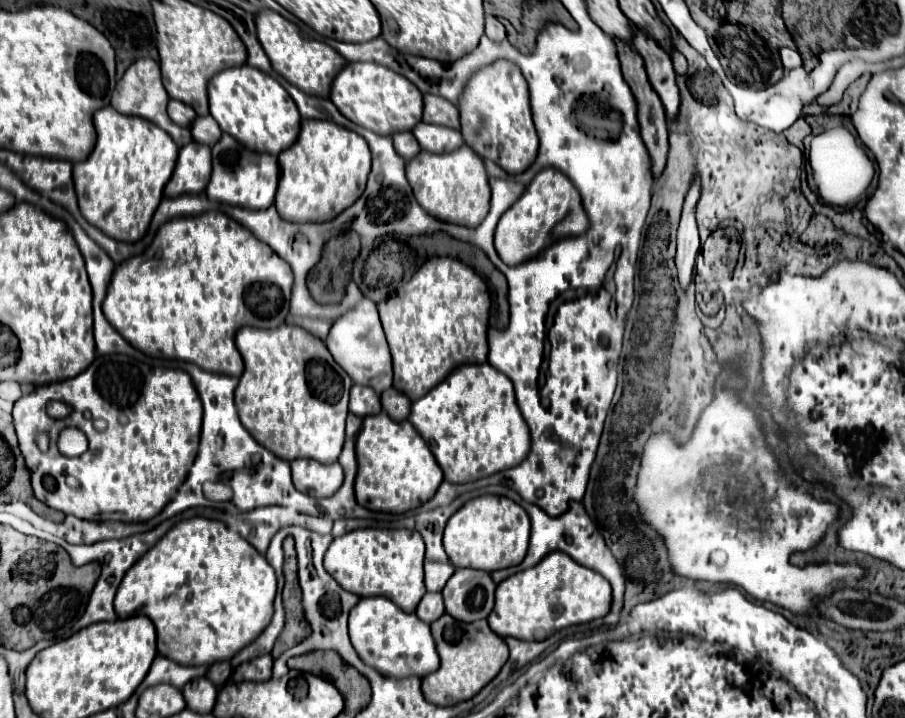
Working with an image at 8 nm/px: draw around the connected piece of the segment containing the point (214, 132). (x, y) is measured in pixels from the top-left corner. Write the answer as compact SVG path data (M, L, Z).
M210 115L196 117L196 121L190 125L190 131L192 131L192 137L194 137L196 143L204 143L208 147L218 143L218 139L222 137L218 123Z

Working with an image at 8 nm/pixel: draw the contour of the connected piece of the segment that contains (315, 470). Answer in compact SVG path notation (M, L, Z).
M298 459L292 461L292 479L294 479L294 487L300 493L306 493L316 499L324 499L324 497L332 497L340 489L344 471L340 463L322 465L318 461Z

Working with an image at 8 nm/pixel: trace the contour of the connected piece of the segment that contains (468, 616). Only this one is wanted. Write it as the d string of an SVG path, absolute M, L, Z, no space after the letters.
M456 569L442 589L446 613L464 623L486 619L494 607L494 589L486 571Z

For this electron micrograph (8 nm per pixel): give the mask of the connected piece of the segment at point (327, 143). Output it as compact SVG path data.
M302 121L298 141L278 155L280 183L276 209L292 223L326 223L348 209L366 187L370 173L370 149L364 137L332 121Z

